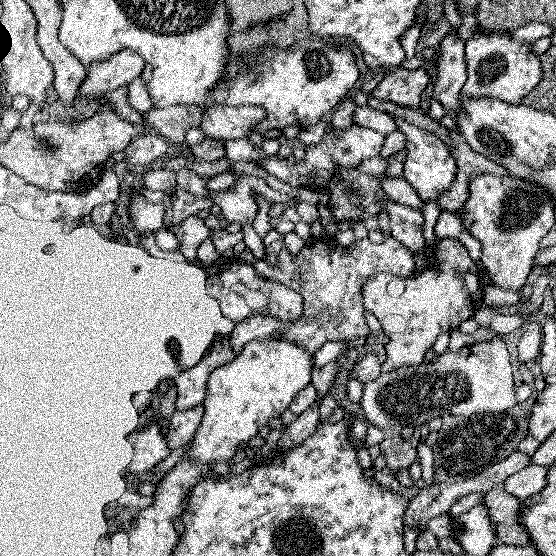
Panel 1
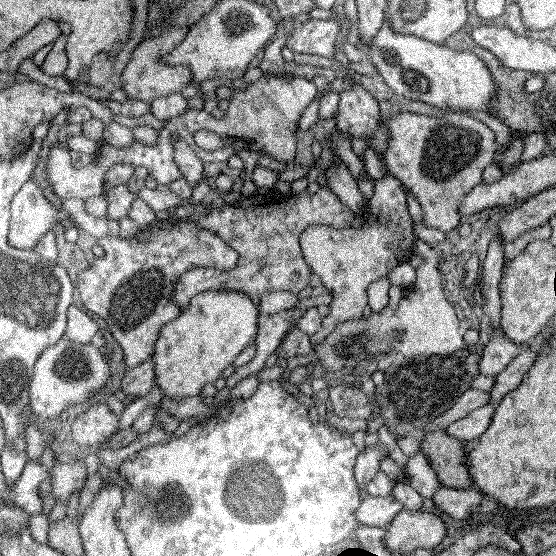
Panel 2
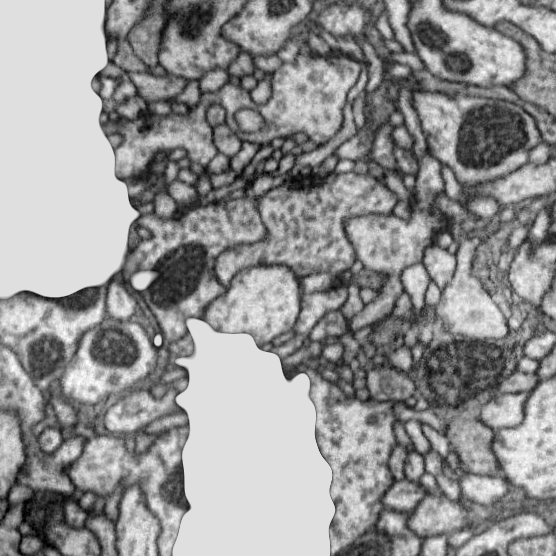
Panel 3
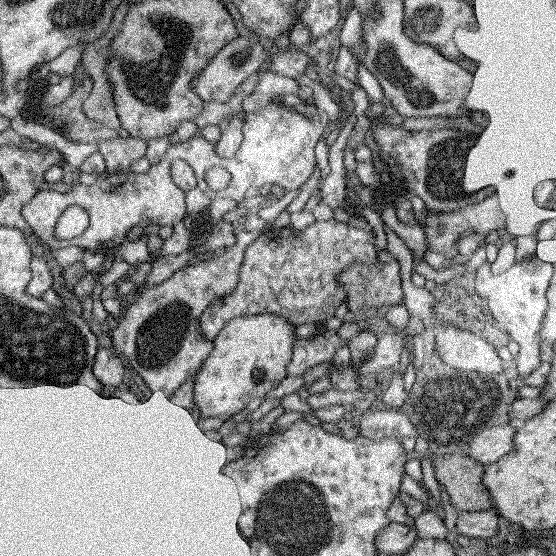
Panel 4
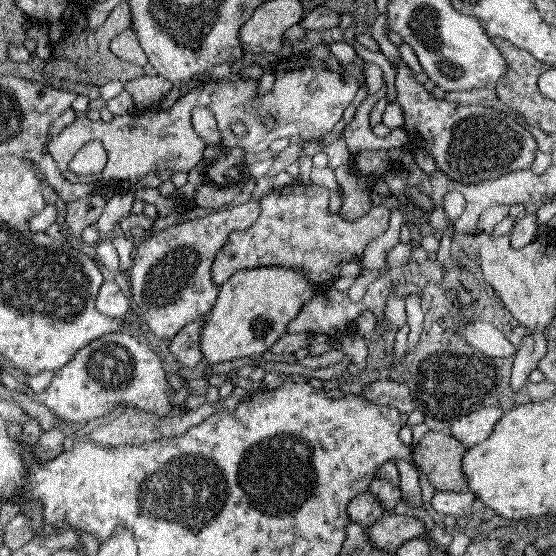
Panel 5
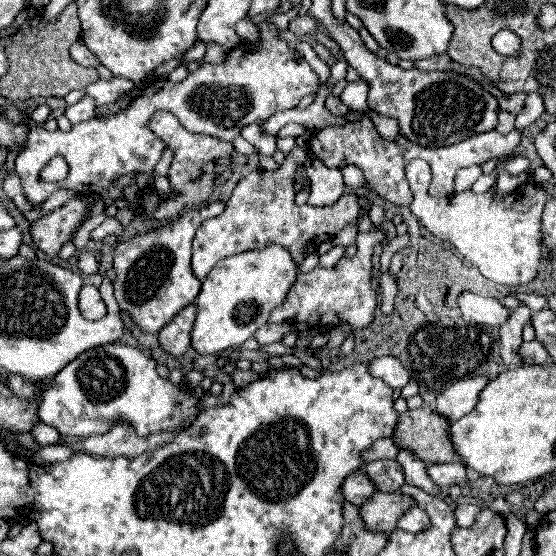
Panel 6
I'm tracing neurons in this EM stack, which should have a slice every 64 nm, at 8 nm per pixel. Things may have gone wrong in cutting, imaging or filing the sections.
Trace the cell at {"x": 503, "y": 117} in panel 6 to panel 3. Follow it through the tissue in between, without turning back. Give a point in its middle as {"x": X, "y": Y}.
{"x": 541, "y": 155}

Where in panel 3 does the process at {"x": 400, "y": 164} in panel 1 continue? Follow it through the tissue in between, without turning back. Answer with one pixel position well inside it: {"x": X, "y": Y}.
{"x": 377, "y": 66}

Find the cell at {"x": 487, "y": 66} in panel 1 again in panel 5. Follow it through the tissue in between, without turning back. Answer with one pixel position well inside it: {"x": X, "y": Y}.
{"x": 499, "y": 3}

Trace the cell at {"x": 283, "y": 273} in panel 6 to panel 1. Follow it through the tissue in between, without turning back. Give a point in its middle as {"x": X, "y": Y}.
{"x": 243, "y": 396}

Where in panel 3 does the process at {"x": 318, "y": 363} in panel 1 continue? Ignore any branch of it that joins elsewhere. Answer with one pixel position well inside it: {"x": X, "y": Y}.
{"x": 315, "y": 282}

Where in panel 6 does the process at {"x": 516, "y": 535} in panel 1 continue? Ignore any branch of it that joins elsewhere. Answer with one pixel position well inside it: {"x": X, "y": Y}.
{"x": 427, "y": 433}

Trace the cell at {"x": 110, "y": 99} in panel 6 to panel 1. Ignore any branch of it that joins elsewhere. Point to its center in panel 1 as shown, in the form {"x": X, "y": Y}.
{"x": 211, "y": 150}

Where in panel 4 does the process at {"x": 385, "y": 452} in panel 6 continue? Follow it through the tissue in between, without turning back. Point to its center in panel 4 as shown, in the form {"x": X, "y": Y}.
{"x": 414, "y": 507}

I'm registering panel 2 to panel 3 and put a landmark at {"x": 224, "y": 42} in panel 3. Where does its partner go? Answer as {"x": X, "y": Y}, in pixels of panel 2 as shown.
{"x": 180, "y": 62}

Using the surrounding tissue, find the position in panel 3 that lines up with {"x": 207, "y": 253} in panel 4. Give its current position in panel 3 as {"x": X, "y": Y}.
{"x": 230, "y": 194}

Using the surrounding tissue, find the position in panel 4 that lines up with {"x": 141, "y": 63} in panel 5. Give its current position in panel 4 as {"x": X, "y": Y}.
{"x": 110, "y": 124}

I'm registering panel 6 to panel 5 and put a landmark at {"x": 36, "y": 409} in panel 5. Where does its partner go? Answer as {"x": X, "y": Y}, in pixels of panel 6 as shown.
{"x": 29, "y": 423}

